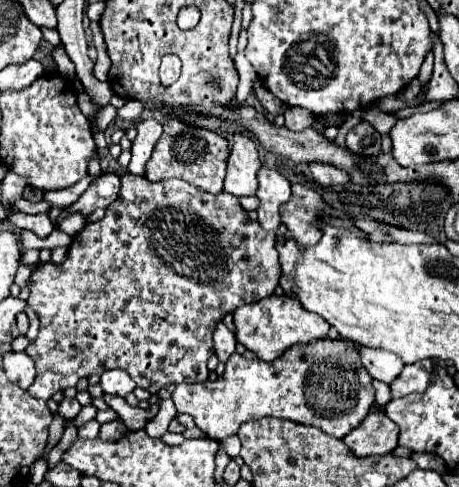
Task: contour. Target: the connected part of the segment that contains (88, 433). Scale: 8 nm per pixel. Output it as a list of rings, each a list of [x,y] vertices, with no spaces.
[[[93,419],[85,423],[85,425],[78,427],[78,437],[83,439],[93,439],[98,436],[100,426],[101,425],[95,419]]]

